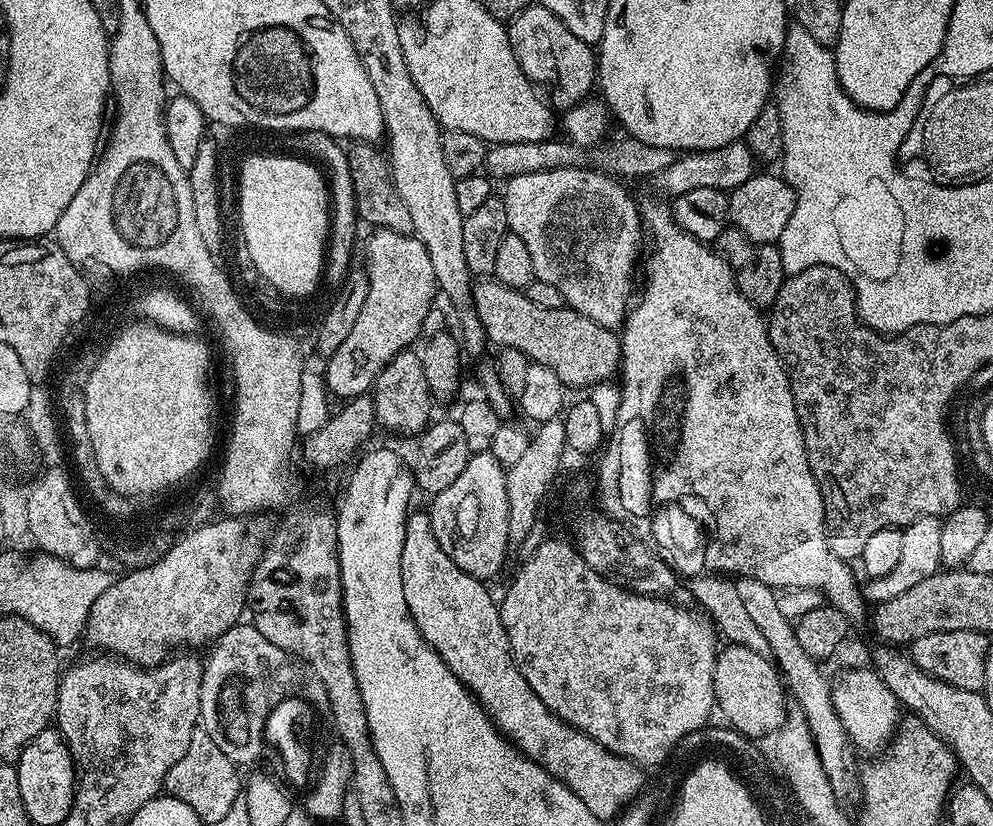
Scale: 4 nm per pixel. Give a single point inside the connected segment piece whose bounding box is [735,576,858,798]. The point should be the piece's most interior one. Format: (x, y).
(803, 679)

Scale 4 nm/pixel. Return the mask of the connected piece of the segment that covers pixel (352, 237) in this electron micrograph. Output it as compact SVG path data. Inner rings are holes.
M298 131L289 134L282 134L277 137L277 155L301 157L305 156L305 159L311 163L320 165L328 173L328 189L330 195L330 223L329 223L329 242L326 246L326 261L324 278L328 283L333 286L338 286L347 279L349 268L351 267L350 260L352 258L352 250L354 248L354 242L356 240L356 224L359 225L360 219L357 214L356 203L354 202L354 188L350 177L350 168L347 151L341 146L341 143L333 136L325 134L324 131Z

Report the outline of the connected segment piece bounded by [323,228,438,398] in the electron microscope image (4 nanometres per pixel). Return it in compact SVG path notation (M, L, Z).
M381 228L371 233L368 240L368 293L366 302L362 302L362 310L358 314L350 334L346 334L342 346L327 357L328 372L323 373L324 383L333 397L351 398L363 396L373 387L379 372L395 355L404 349L411 349L417 343L423 330L423 318L434 307L432 295L437 295L438 289L434 278L434 266L430 266L430 257L426 254L426 246L415 234L398 234L394 230Z

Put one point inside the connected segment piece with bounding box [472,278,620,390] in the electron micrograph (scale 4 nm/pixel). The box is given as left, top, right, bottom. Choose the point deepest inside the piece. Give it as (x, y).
(583, 354)

